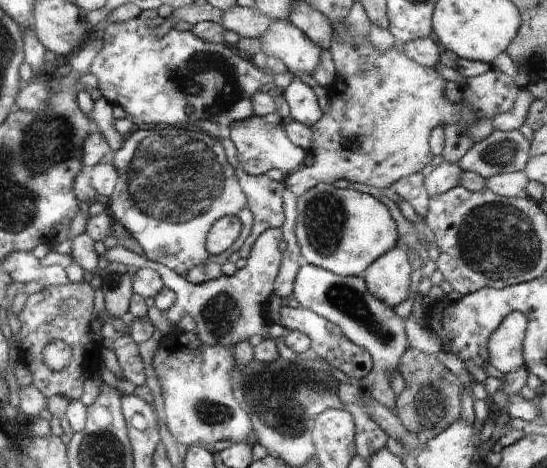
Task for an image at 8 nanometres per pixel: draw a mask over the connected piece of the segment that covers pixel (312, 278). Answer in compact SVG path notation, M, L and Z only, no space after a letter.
M305 262L301 264L296 274L293 296L302 308L310 309L316 315L337 325L352 343L368 350L373 359L373 368L361 379L362 385L368 389L371 399L376 399L378 403L394 412L397 395L392 390L390 380L395 371L398 371L398 363L409 348L404 320L392 307L388 307L384 301L380 301L370 293L363 277L340 276Z

